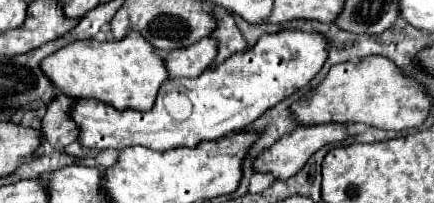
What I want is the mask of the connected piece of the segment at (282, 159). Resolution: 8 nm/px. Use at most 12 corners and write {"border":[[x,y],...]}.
{"border":[[343,124],[299,126],[263,150],[255,172],[295,176],[325,144],[345,140]]}

